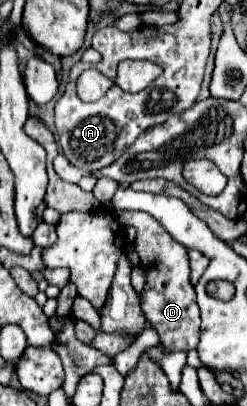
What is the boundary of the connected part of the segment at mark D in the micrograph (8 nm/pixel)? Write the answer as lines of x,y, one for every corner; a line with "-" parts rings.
118,212
118,222
122,226
136,228
136,252
140,256
140,268
146,274
146,284
140,294
140,308
150,326
160,336
158,346
162,346
168,352
194,350
198,346
200,312
196,304
194,286
190,284
186,248
178,244
174,238
170,238
166,230
162,230
162,226
146,212

